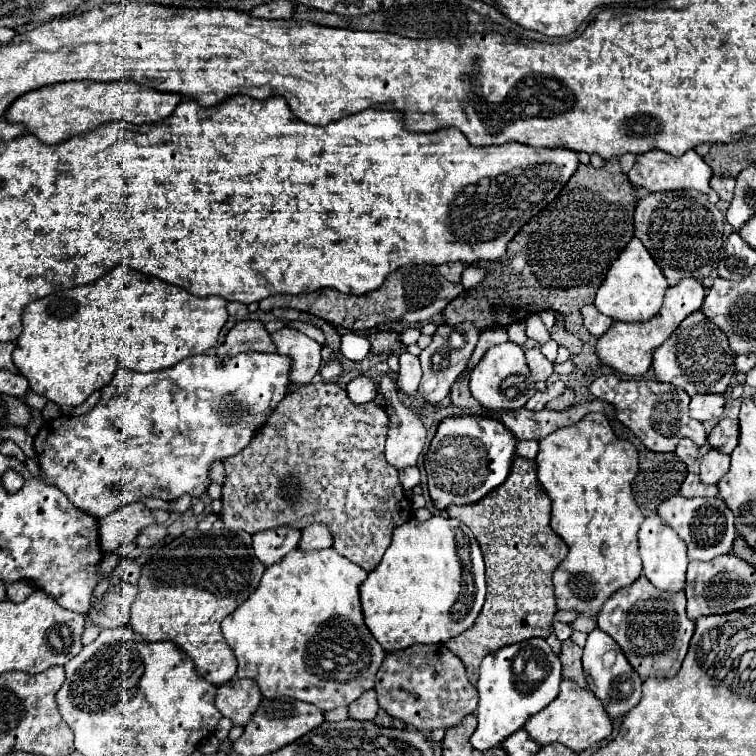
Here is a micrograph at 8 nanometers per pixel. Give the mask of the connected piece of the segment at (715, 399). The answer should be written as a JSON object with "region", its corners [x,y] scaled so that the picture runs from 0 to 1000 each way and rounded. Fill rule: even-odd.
{"region":[[[927,521],[917,524],[911,534],[911,550],[922,553],[927,558],[940,556],[951,558],[951,553],[959,545],[959,524],[956,521]]]}

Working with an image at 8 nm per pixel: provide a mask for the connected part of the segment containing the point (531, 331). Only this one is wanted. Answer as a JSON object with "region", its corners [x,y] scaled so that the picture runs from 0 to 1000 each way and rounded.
{"region":[[[702,418],[697,423],[697,444],[710,450],[710,452],[724,452],[726,450],[726,437],[724,431],[716,426],[713,418]]]}

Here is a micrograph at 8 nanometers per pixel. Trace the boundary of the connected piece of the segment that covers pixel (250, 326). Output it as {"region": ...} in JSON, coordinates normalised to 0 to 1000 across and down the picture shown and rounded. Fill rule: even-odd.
{"region":[[[313,426],[298,444],[298,452],[287,460],[290,474],[303,474],[316,466],[364,466],[364,455],[358,452],[358,442],[351,437],[348,426]]]}

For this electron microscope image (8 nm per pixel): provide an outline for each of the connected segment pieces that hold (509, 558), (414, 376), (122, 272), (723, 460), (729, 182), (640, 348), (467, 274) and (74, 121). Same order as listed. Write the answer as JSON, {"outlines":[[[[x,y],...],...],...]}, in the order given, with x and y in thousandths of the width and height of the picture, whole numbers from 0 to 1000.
{"outlines":[[[[684,603],[673,632],[655,646],[647,659],[620,669],[591,669],[594,685],[618,693],[628,706],[644,751],[644,791],[636,815],[618,839],[597,844],[589,854],[615,878],[623,905],[631,902],[636,873],[673,852],[700,847],[702,841],[724,844],[731,836],[731,815],[737,810],[729,759],[753,733],[750,720],[729,701],[729,661],[710,638],[710,614]]],[[[536,466],[528,471],[530,474],[530,489],[528,489],[528,513],[538,521],[546,524],[552,519],[554,503],[557,503],[557,484],[554,474]]],[[[152,352],[120,376],[73,384],[70,389],[36,402],[28,415],[30,437],[20,452],[17,479],[38,503],[38,513],[46,521],[60,524],[78,537],[104,537],[123,519],[144,508],[157,484],[200,492],[224,487],[253,468],[271,468],[284,458],[287,444],[300,426],[298,405],[300,397],[290,392],[263,394],[200,362],[189,362],[171,352]]],[[[938,595],[927,608],[925,608],[925,616],[927,616],[927,635],[933,640],[948,640],[954,635],[954,630],[964,622],[964,603],[951,598],[951,595]]],[[[943,233],[938,246],[954,259],[956,267],[967,267],[970,265],[970,251],[972,251],[972,235],[967,233]]],[[[903,368],[903,373],[885,378],[880,397],[877,397],[877,405],[874,405],[872,415],[866,415],[866,421],[861,421],[856,426],[843,426],[843,429],[811,426],[811,431],[803,437],[803,442],[798,442],[798,447],[790,450],[792,476],[798,481],[819,489],[821,495],[851,497],[861,487],[861,466],[888,444],[888,439],[893,437],[893,431],[901,429],[903,421],[927,410],[930,394],[933,394],[930,376],[919,368]]],[[[618,352],[615,360],[612,360],[612,373],[610,376],[612,376],[615,384],[623,384],[623,381],[628,381],[639,370],[639,365],[642,365],[642,357],[639,354]]],[[[83,108],[52,119],[41,119],[9,146],[7,156],[12,161],[25,161],[36,167],[36,175],[49,180],[60,190],[86,188],[89,183],[104,180],[123,172],[126,167],[142,161],[173,161],[173,164],[200,164],[224,156],[231,140],[242,132],[239,124],[200,119],[197,114],[184,114],[179,108]]]]}

